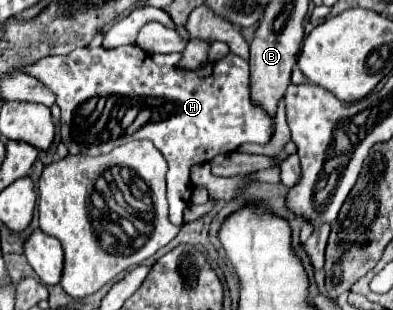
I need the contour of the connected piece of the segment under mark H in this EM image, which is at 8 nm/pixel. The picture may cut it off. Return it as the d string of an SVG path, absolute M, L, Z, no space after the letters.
M137 45L123 47L81 47L69 55L43 57L31 65L21 65L17 71L37 77L47 89L57 95L57 105L61 107L61 121L69 127L63 129L63 143L69 153L101 155L109 153L113 147L123 145L131 139L151 139L155 147L167 159L167 201L169 201L169 221L173 225L183 223L183 211L189 205L193 191L189 169L195 163L211 161L219 153L231 153L243 143L267 145L273 139L275 119L261 109L261 105L251 99L251 77L249 63L233 53L217 63L207 63L195 71L181 71L173 67L159 67L145 55Z

